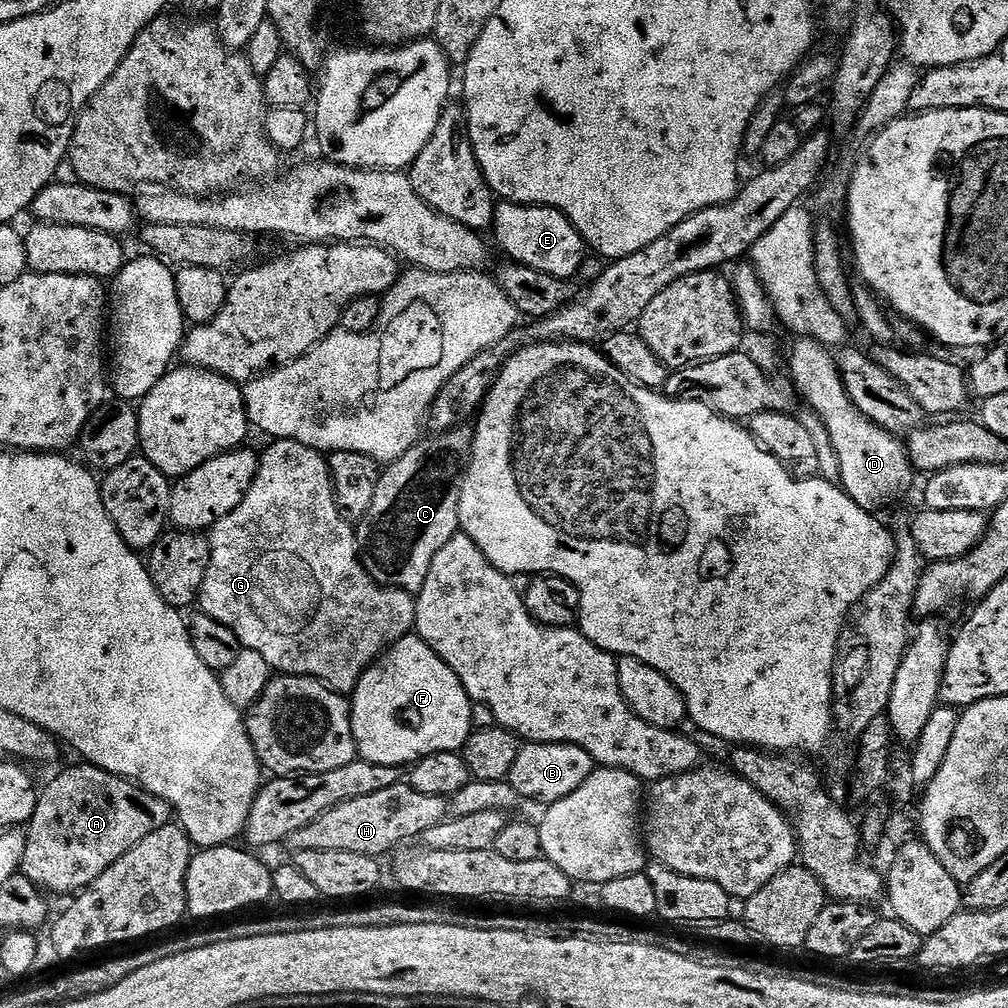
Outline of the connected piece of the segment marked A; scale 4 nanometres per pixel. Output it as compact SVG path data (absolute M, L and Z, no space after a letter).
M87 762L76 763L80 764L58 773L45 788L43 785L42 791L36 797L36 809L32 819L26 825L28 841L20 872L48 894L83 892L103 872L110 870L110 866L114 866L118 858L134 850L134 846L138 846L142 838L154 834L154 830L169 827L174 820L172 807L165 800L150 794L133 780L115 776Z

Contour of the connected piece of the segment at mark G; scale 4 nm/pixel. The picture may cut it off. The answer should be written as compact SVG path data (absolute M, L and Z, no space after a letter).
M278 440L269 445L264 453L259 453L256 477L246 498L242 498L242 502L238 502L238 506L234 506L234 510L230 510L226 518L222 518L210 529L208 569L200 587L198 608L210 618L214 618L214 622L230 626L230 630L234 630L234 634L240 639L241 645L262 654L262 658L266 658L268 665L277 673L285 676L313 676L338 693L351 694L356 691L363 672L379 660L385 650L415 629L416 602L411 592L405 592L402 588L383 588L376 584L362 566L360 554L356 551L356 533L353 525L345 520L336 505L332 475L325 453L317 452L310 446L302 446L302 442L297 440Z

